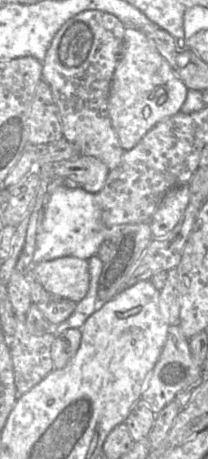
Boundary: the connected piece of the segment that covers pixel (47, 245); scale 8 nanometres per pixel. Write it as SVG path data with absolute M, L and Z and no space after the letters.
M57 178L57 185L53 188L45 210L38 213L36 247L32 262L37 264L65 256L74 256L88 260L96 255L103 241L108 240L113 235L110 227L105 226L100 219L100 209L95 202L95 194L87 192L82 187L75 189L67 188L63 185L63 178Z

